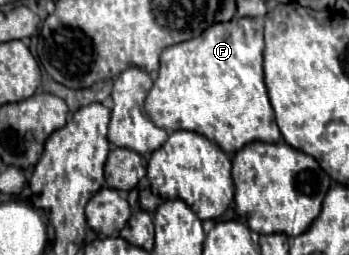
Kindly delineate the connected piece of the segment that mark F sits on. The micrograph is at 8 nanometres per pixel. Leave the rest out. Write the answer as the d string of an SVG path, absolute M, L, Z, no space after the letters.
M248 16L218 22L204 30L202 36L168 46L160 56L160 76L146 96L148 118L164 130L192 130L218 144L226 154L238 152L250 142L280 142L282 134L274 122L274 110L268 100L262 72L264 38L262 26Z

